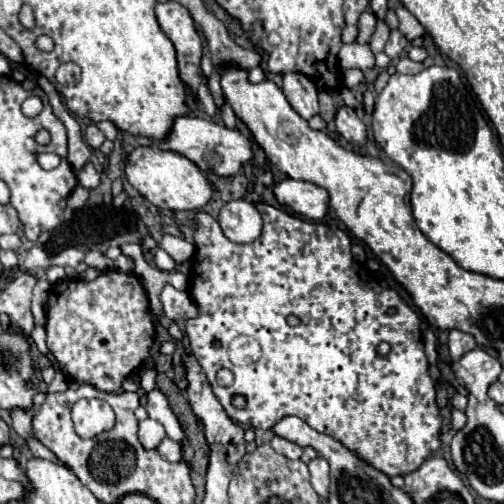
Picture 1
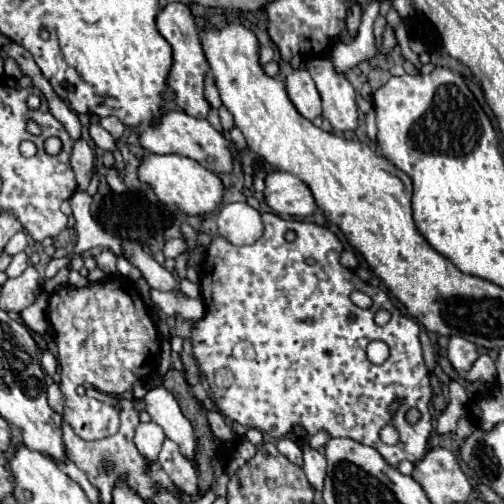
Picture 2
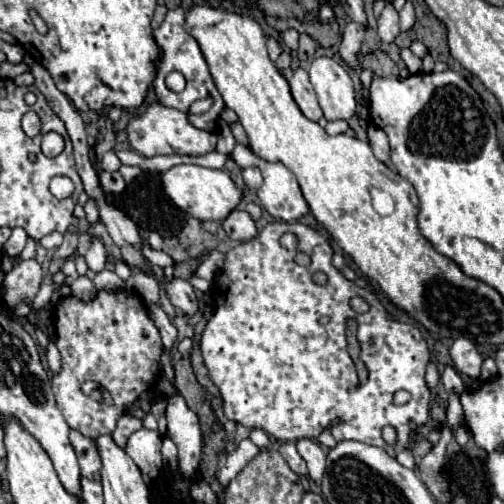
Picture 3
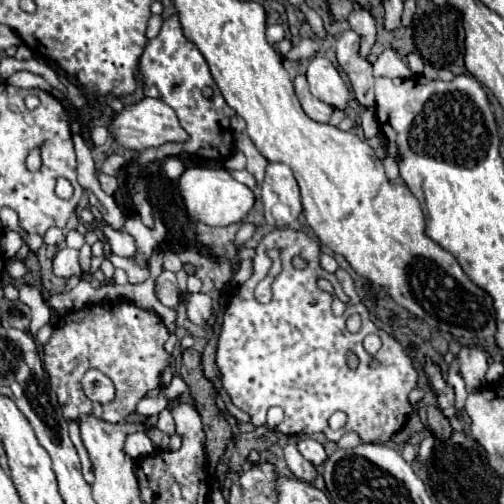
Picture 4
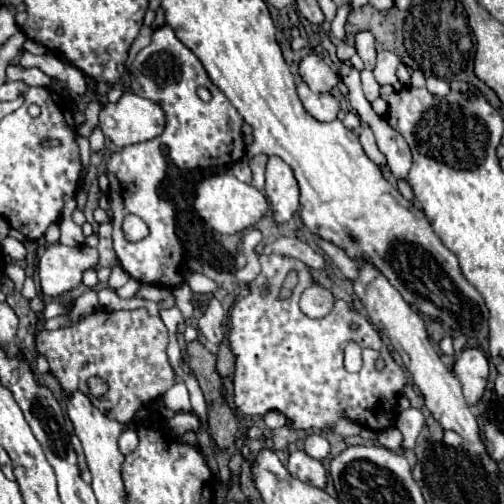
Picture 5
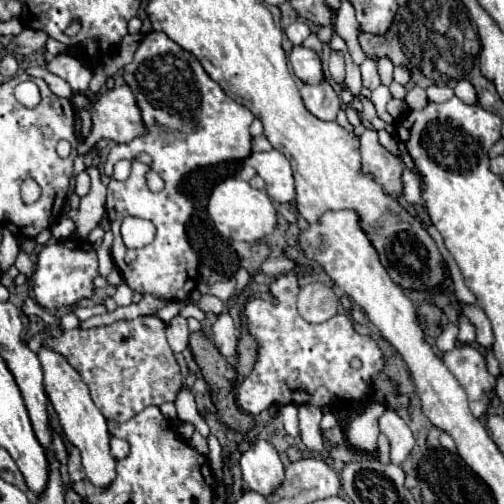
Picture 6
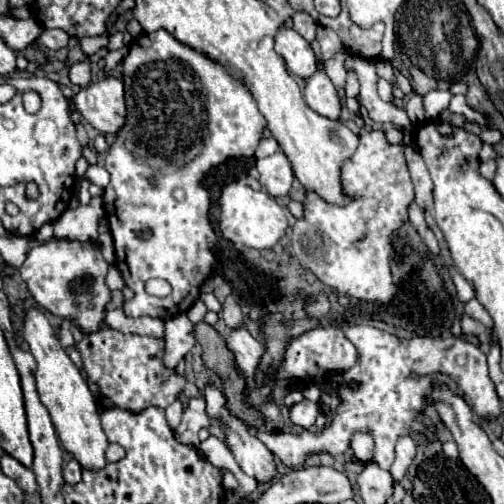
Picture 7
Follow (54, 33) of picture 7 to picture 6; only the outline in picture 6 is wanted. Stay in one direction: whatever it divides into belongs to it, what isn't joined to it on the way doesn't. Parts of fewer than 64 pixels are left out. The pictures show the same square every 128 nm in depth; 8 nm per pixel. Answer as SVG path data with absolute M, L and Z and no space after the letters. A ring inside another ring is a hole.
M26 28L20 36L16 36L16 38L10 42L8 50L14 52L14 54L20 54L20 56L24 56L24 54L32 54L32 52L44 48L46 40L48 40L48 34L46 34L46 32Z

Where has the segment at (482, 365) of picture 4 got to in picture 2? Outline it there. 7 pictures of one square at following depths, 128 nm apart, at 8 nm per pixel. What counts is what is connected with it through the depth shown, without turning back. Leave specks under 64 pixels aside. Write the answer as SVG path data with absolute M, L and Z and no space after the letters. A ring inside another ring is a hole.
M452 336L450 344L448 344L448 360L452 362L454 370L458 372L468 372L468 368L472 368L472 364L476 362L476 346L462 338L462 336Z

